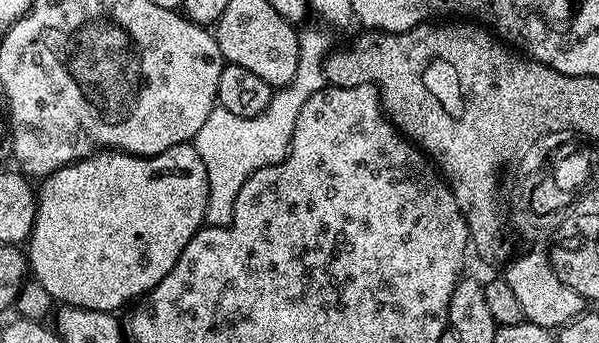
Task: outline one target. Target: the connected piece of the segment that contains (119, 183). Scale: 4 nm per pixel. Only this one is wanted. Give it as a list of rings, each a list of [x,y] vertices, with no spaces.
[[[187,143],[168,147],[168,151],[160,151],[151,157],[133,157],[130,153],[121,151],[99,151],[88,157],[81,157],[71,165],[60,167],[55,173],[50,173],[47,177],[41,178],[36,189],[38,206],[34,216],[34,226],[28,238],[28,269],[33,280],[38,281],[52,295],[55,302],[64,305],[75,305],[81,309],[91,309],[92,311],[104,311],[114,313],[118,311],[125,301],[129,303],[137,302],[146,296],[151,289],[172,271],[176,259],[184,251],[184,247],[203,228],[206,219],[206,208],[208,207],[208,171],[204,167],[204,159],[194,149],[193,144]]]

